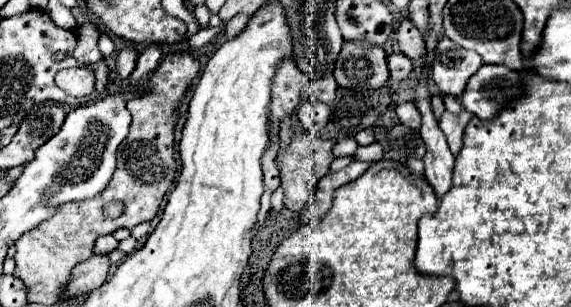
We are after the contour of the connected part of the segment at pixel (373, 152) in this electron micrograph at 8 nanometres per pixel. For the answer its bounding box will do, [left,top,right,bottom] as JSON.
[354,143,384,163]

